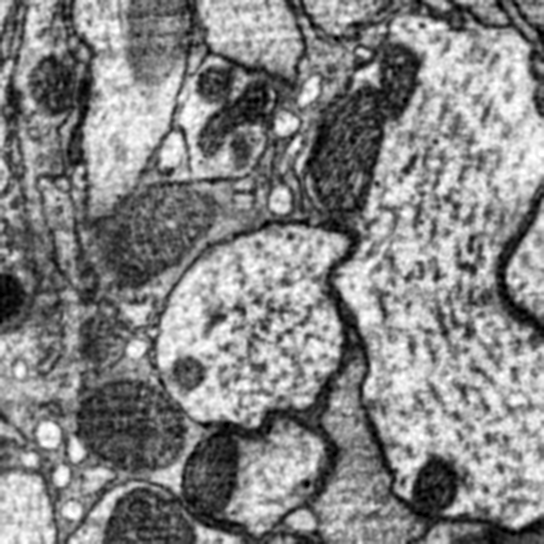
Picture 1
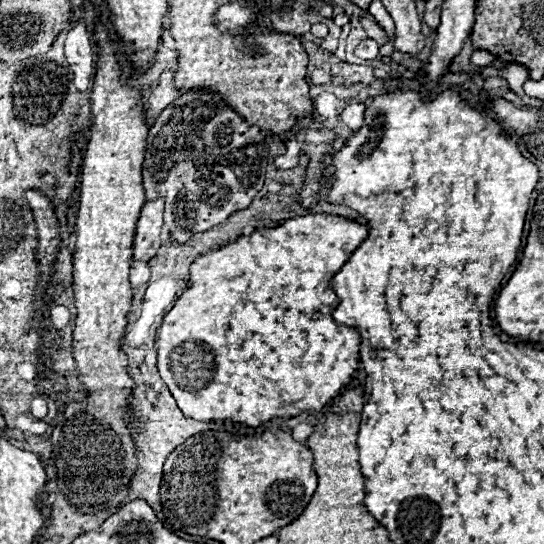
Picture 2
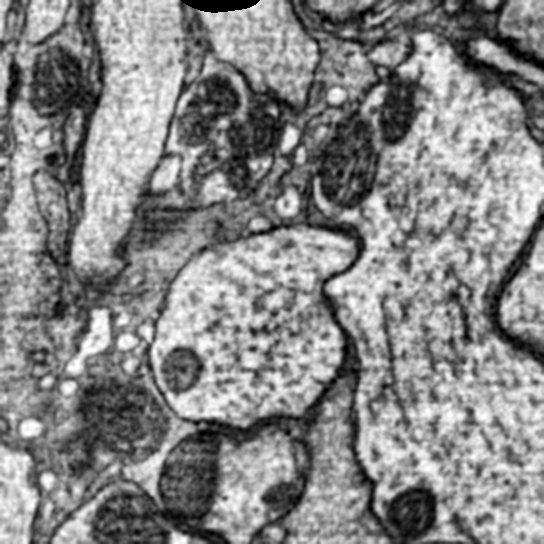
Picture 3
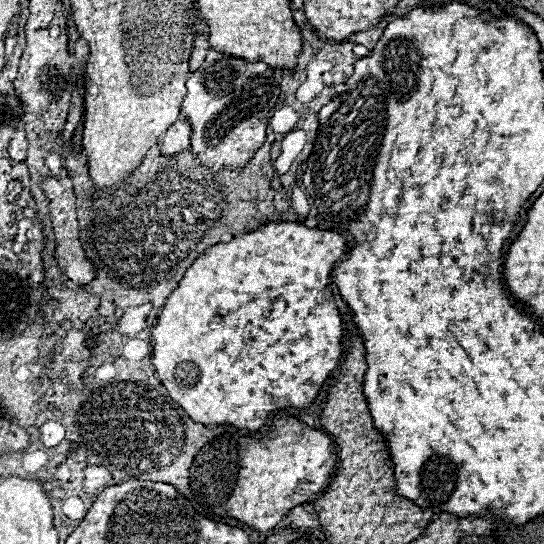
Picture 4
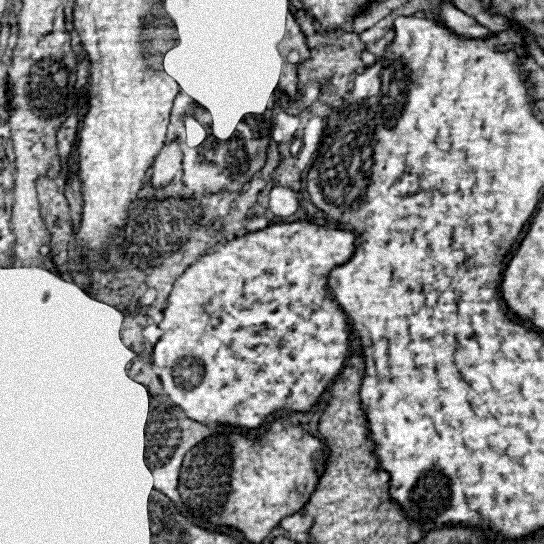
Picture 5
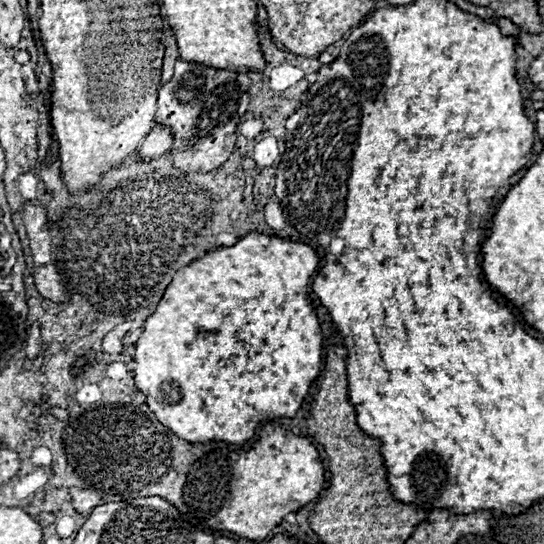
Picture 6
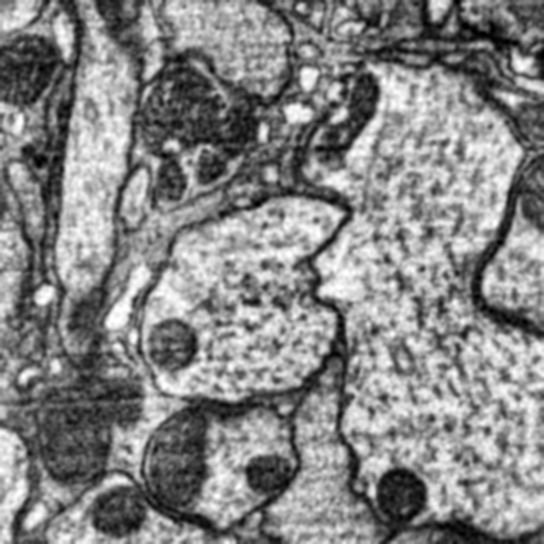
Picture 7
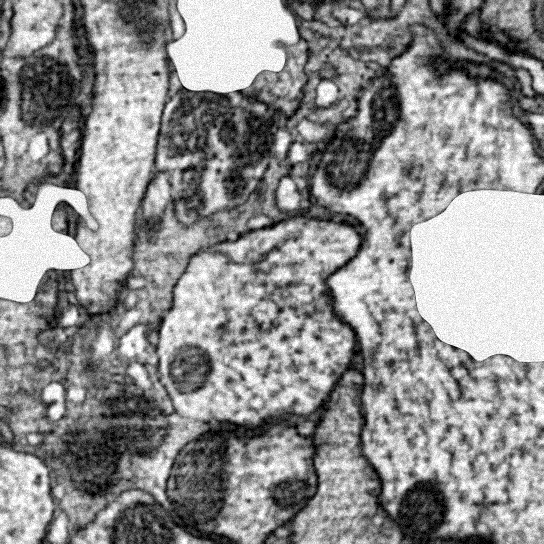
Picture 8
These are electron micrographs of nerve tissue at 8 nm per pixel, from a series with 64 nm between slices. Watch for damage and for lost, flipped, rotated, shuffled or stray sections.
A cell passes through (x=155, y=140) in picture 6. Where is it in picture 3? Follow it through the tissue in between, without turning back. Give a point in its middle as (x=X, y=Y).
(x=164, y=178)

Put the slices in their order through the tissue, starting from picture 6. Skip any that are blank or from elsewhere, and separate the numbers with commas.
6, 4, 1, 5, 3, 8, 7, 2

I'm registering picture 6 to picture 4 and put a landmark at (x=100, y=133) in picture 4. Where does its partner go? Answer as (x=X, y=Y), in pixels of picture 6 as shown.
(x=71, y=155)

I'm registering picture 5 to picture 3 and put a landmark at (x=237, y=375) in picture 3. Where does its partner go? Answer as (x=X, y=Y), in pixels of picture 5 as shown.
(x=244, y=373)

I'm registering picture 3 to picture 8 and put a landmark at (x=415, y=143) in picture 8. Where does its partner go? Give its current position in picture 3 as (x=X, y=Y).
(x=420, y=154)

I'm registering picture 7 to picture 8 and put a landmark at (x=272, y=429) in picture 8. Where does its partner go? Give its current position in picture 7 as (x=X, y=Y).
(x=253, y=408)

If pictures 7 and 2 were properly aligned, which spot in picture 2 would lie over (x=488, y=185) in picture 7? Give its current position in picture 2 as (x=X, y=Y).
(x=505, y=205)

